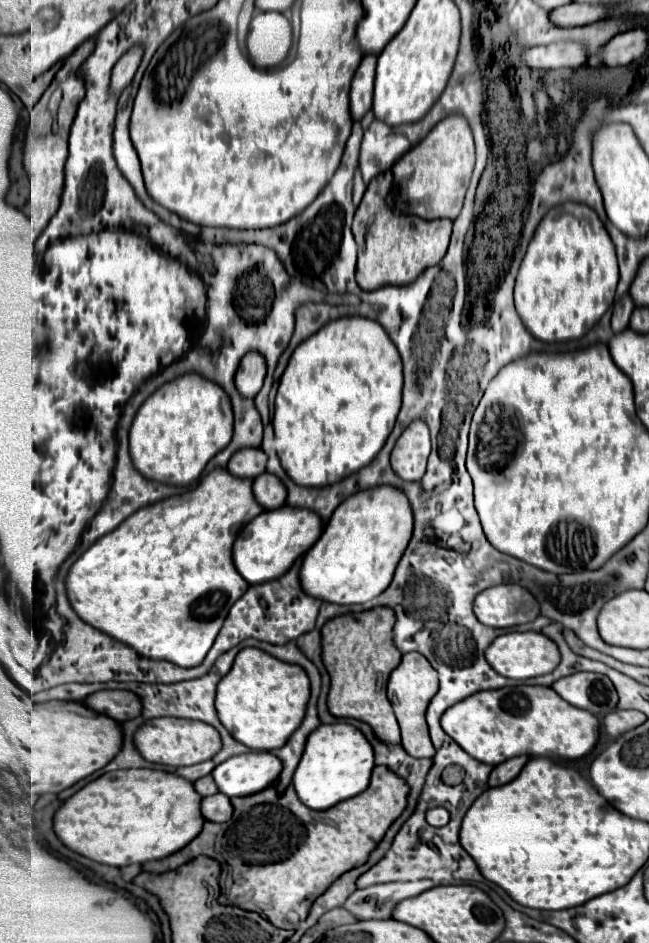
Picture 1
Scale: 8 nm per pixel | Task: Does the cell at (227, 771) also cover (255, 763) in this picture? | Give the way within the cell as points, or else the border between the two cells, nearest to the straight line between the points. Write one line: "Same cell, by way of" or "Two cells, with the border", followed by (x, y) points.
Same cell, by way of (241, 770)

